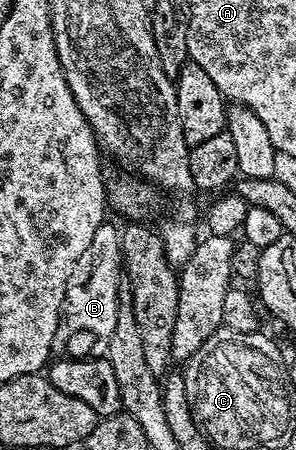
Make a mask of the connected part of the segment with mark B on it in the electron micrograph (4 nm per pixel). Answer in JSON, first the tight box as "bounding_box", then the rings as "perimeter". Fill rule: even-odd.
{"bounding_box":[55,220,123,358],"perimeter":[[[111,220],[102,222],[97,232],[93,232],[89,248],[85,248],[81,260],[77,260],[69,276],[69,284],[63,297],[63,312],[59,315],[55,337],[55,346],[63,349],[62,353],[68,358],[89,358],[96,352],[106,351],[109,336],[117,325],[123,262],[120,233],[120,227],[115,227]]]}

